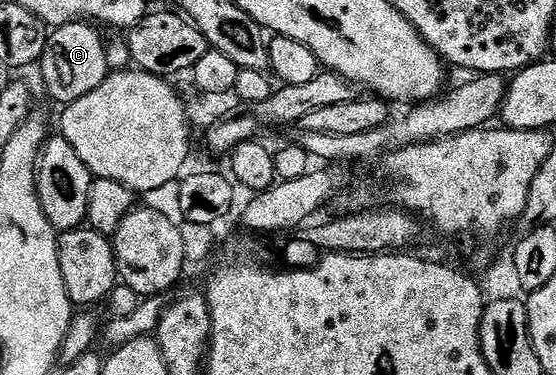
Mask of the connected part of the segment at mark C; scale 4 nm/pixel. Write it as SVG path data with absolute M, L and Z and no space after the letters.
M81 20L65 26L55 27L49 33L44 54L40 57L38 71L44 77L48 94L59 104L82 100L86 92L94 92L102 84L110 71L106 60L106 42L100 39L101 31L95 25Z

